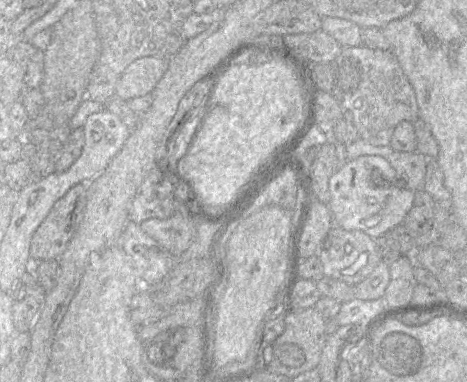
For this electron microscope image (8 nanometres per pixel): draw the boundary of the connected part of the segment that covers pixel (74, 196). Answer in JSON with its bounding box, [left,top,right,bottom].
[30,183,87,261]

